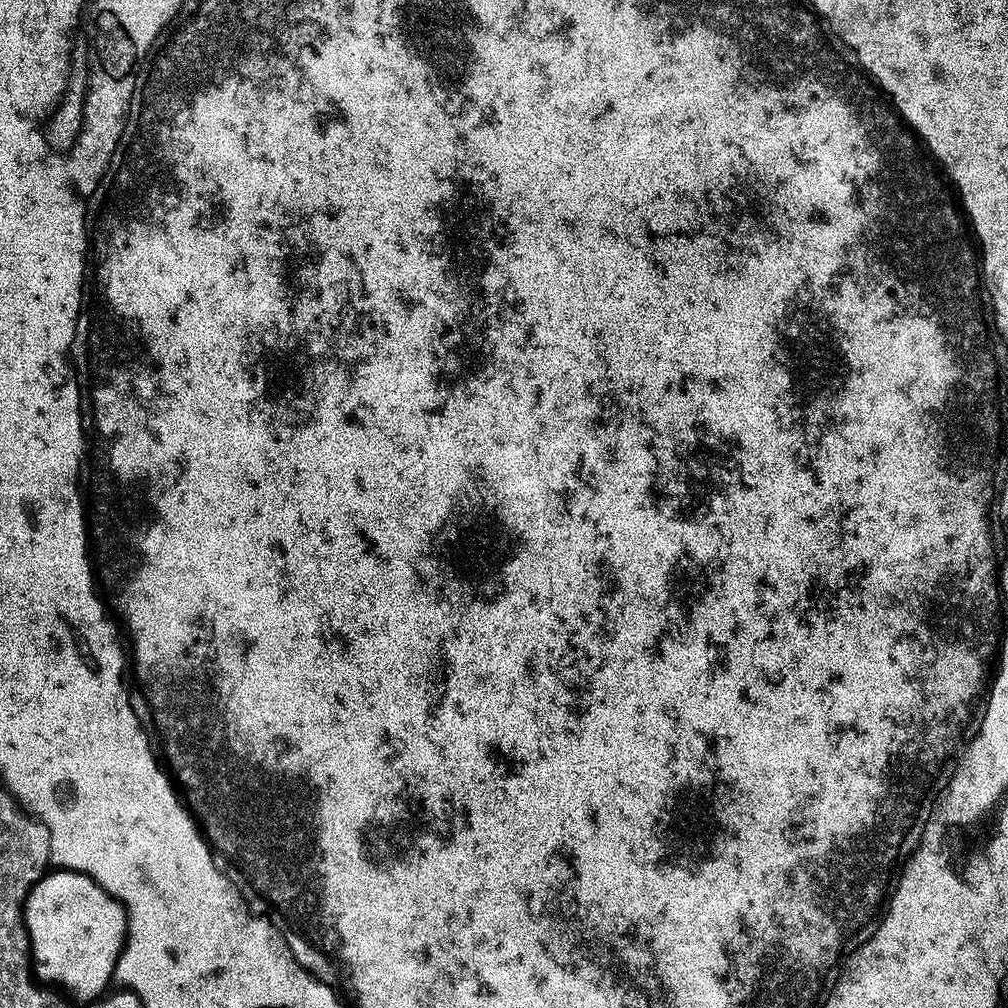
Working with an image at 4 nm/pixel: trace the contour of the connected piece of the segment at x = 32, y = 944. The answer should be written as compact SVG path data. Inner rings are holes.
M49 871L28 891L24 903L24 925L37 980L63 990L73 1001L81 1000L84 1006L91 1005L109 991L108 983L113 983L116 963L128 939L128 911L109 892L102 890L98 882L81 872Z

